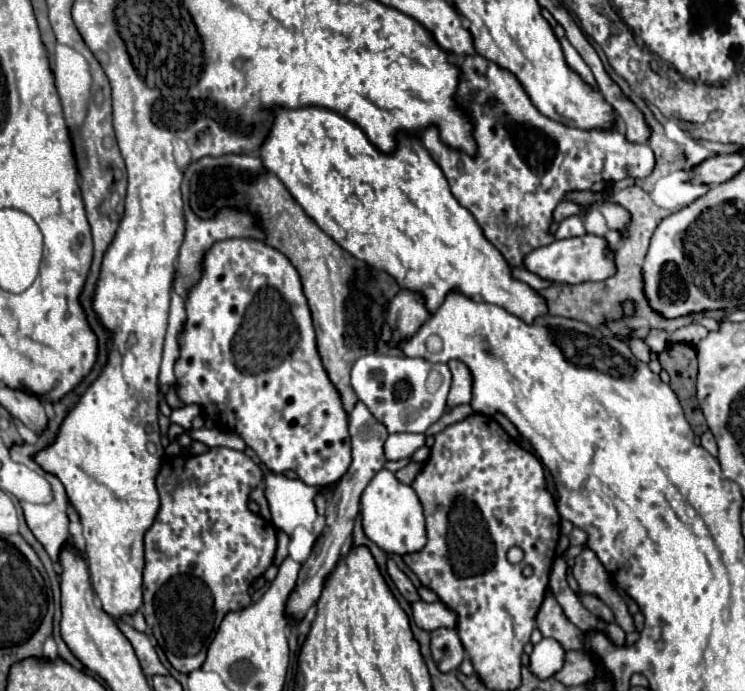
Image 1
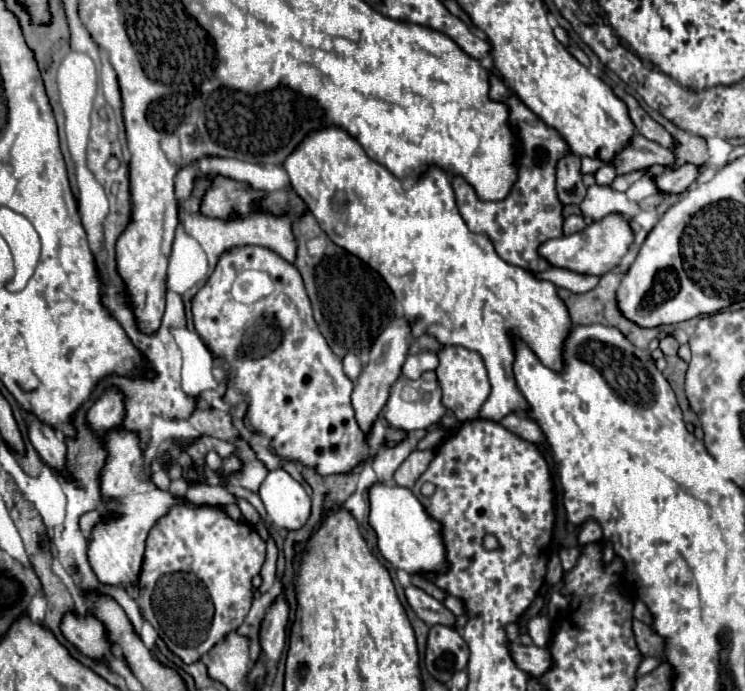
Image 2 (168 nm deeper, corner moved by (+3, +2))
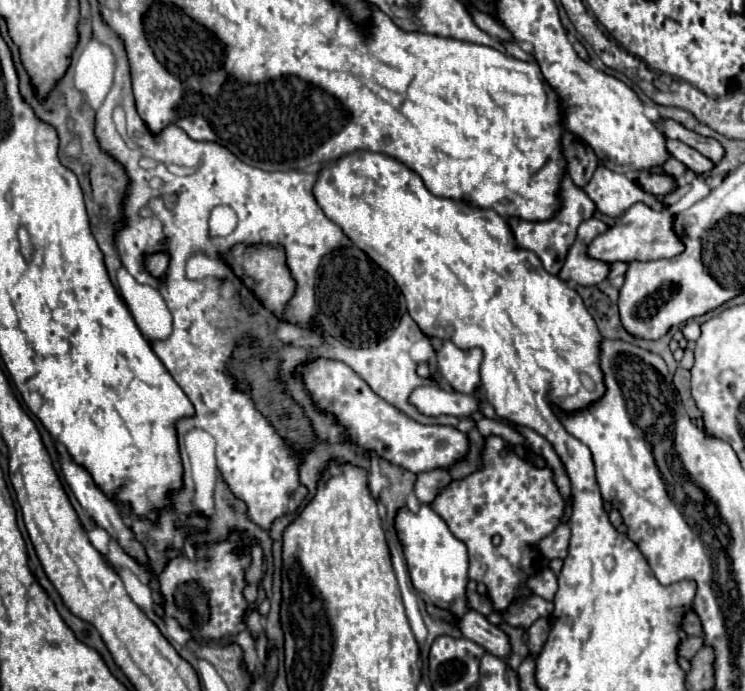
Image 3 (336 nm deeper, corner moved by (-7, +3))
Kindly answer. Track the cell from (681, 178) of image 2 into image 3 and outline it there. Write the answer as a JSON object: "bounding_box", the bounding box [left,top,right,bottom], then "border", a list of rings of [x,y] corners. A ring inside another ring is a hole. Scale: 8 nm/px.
{"bounding_box":[637,170,677,196],"border":[[[649,170],[639,172],[637,182],[639,182],[639,186],[645,192],[649,192],[653,196],[671,194],[675,190],[675,186],[677,186],[677,182],[675,182],[673,176],[669,176],[669,174],[655,174],[655,172],[649,172]]]}

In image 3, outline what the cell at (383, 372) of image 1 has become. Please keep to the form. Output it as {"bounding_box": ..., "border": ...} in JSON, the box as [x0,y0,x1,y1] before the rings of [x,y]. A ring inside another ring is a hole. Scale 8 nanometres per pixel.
{"bounding_box":[409,384,479,418],"border":[[[427,384],[411,392],[409,404],[413,404],[425,416],[449,414],[449,416],[463,418],[477,412],[479,400],[475,400],[473,396],[463,396],[459,392],[447,392],[435,384]]]}

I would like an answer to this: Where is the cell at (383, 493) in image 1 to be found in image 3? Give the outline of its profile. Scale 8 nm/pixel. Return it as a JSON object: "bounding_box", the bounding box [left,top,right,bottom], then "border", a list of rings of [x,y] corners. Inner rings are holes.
{"bounding_box":[395,504,469,616],"border":[[[421,504],[417,512],[411,512],[407,506],[399,508],[395,516],[395,530],[399,542],[403,544],[403,554],[415,590],[425,594],[429,602],[451,610],[455,616],[463,616],[463,612],[467,612],[465,588],[469,580],[465,544],[451,534],[445,520],[435,514],[429,504]]]}

